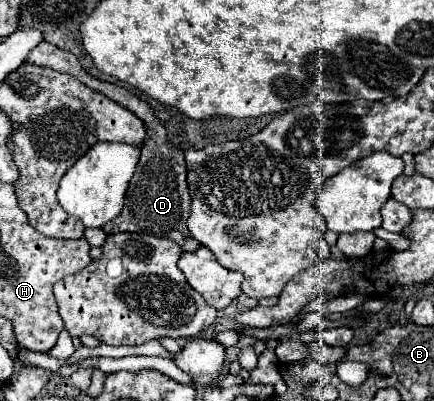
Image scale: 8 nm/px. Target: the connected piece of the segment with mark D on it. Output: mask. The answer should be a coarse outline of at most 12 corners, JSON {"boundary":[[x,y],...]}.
{"boundary":[[41,42],[27,62],[79,78],[141,116],[147,138],[107,234],[143,232],[195,252],[181,148],[149,104]]}

